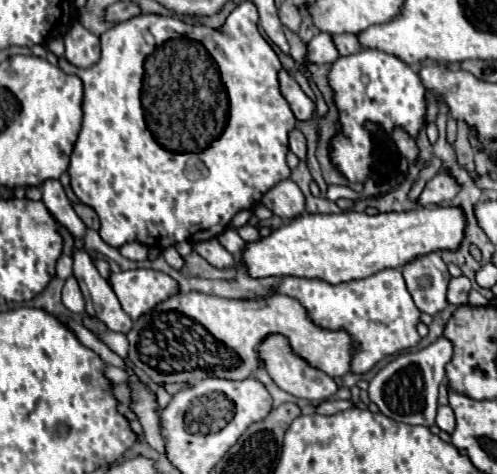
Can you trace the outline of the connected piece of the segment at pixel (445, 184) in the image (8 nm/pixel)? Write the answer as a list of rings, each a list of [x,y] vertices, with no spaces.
[[[447,173],[443,175],[435,175],[423,189],[421,197],[419,197],[419,205],[429,207],[429,205],[439,205],[443,201],[451,201],[455,197],[455,193],[459,191],[459,185],[455,183],[453,177],[449,177]]]

